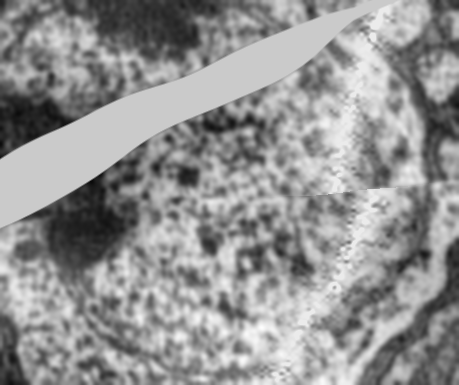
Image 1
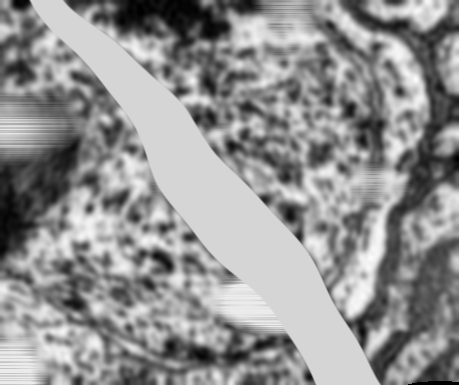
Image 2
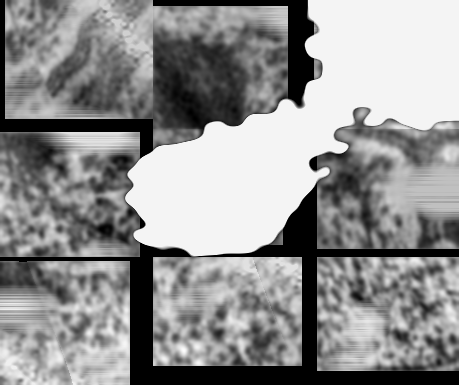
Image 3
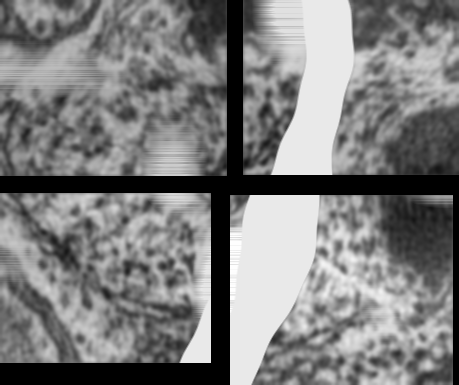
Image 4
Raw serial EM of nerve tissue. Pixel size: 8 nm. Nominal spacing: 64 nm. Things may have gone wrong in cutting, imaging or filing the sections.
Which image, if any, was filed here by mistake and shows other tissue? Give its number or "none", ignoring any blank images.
none

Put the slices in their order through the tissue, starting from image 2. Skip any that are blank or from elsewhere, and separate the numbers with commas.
2, 1, 4, 3

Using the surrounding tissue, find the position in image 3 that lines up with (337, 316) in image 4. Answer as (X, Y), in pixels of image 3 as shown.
(107, 221)

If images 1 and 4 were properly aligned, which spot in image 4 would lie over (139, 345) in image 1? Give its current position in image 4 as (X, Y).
(335, 315)

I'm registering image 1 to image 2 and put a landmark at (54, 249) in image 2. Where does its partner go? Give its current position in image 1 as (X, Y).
(142, 255)

